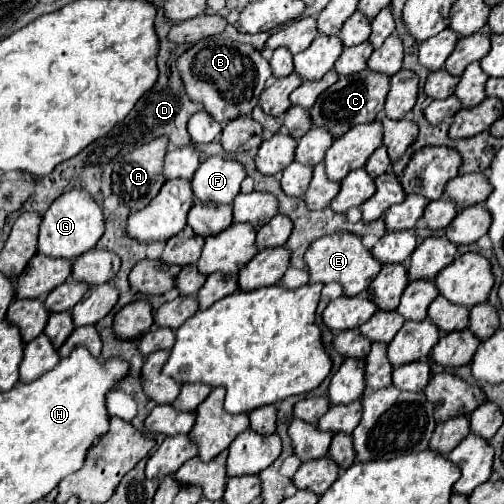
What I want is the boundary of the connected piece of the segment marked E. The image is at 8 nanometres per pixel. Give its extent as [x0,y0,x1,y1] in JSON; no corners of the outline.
[305,232,383,296]

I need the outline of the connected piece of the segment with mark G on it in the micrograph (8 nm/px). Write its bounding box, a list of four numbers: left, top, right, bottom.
[39,190,105,260]

